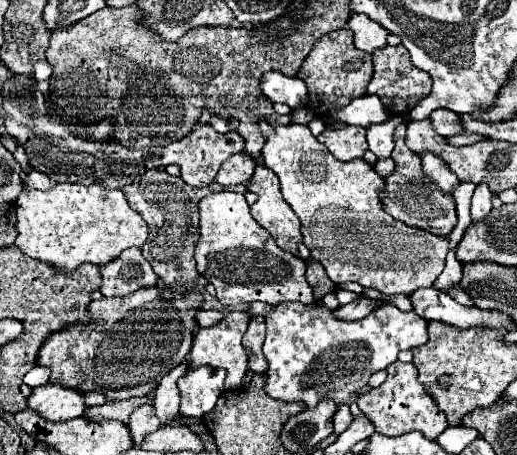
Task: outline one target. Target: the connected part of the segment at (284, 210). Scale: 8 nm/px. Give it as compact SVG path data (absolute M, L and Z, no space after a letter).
M256 167L254 175L252 175L250 183L248 183L248 189L254 191L254 193L258 195L258 201L250 207L252 217L254 217L264 229L270 231L270 235L274 237L274 241L278 243L278 247L284 249L284 251L290 251L292 255L300 257L302 261L312 259L310 249L308 249L308 247L304 245L304 241L302 241L302 233L300 233L302 225L300 225L300 219L298 219L296 213L290 209L290 205L282 199L282 193L280 193L280 187L278 187L276 173L270 171L268 167Z

